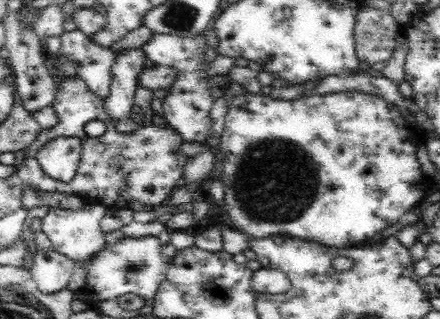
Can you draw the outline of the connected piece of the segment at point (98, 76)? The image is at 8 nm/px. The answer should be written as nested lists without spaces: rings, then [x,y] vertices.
[[[75,29],[61,34],[61,48],[68,57],[86,66],[78,70],[79,77],[87,82],[91,91],[103,98],[110,92],[110,68],[115,61],[111,49],[90,42],[89,36]]]

